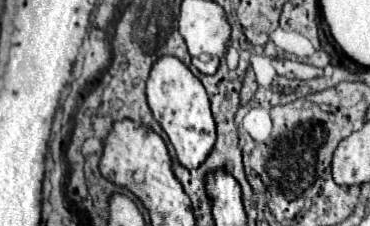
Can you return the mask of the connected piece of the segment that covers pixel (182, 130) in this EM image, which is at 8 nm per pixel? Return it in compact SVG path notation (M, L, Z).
M161 56L147 78L147 100L155 120L159 120L167 132L177 152L177 160L185 168L197 168L203 164L215 144L215 120L211 116L209 96L199 78L195 78L193 72L175 56Z

